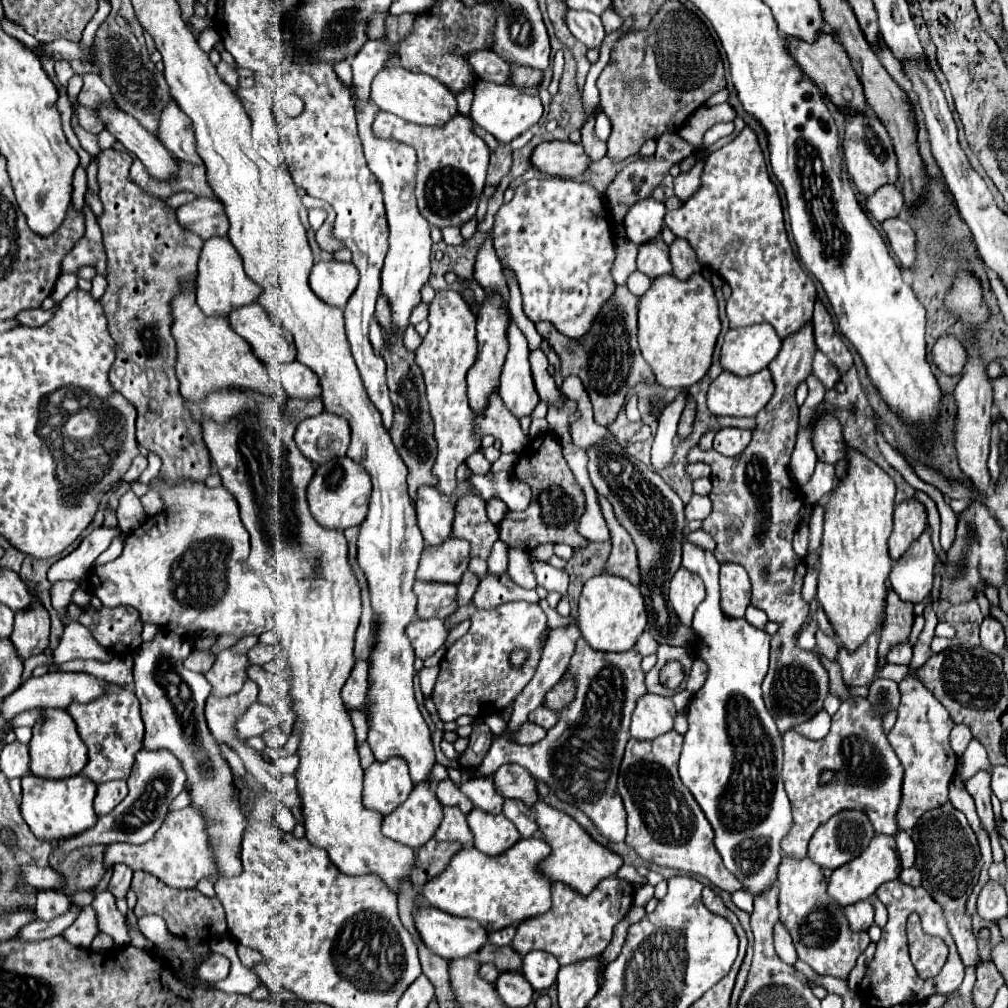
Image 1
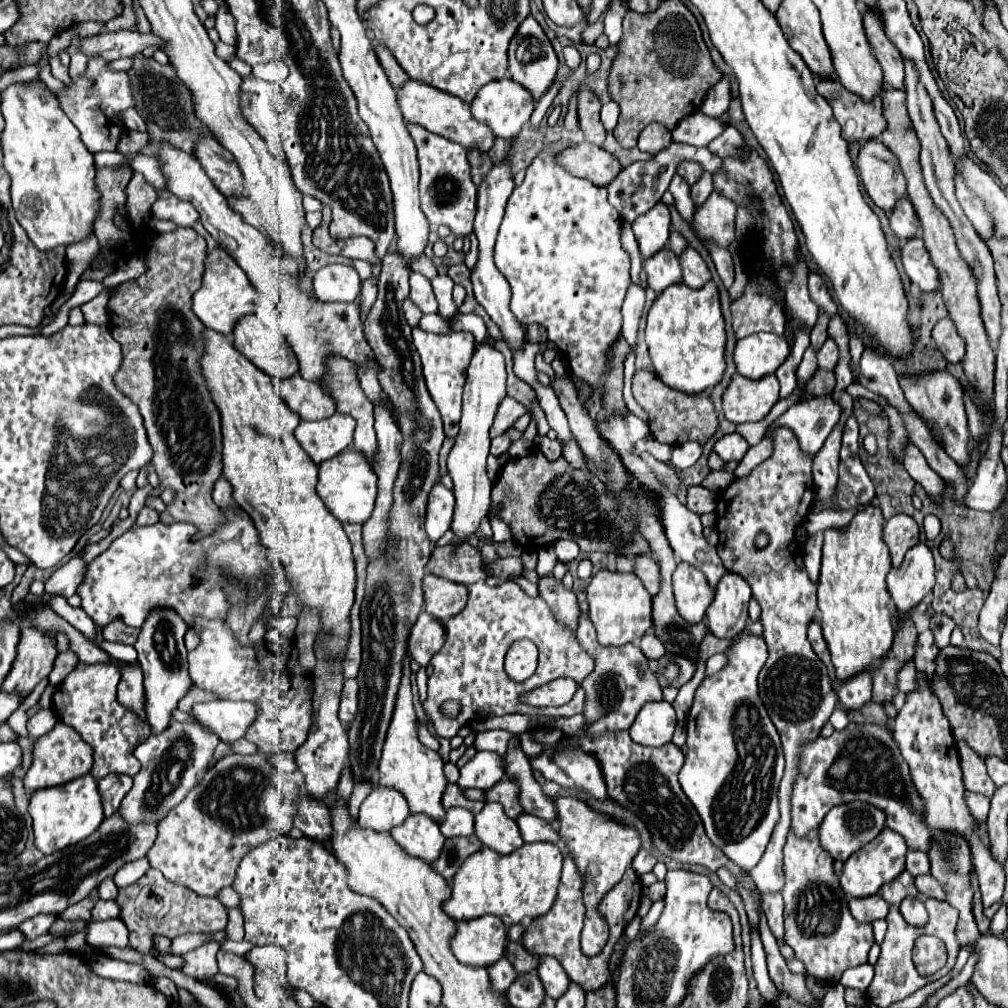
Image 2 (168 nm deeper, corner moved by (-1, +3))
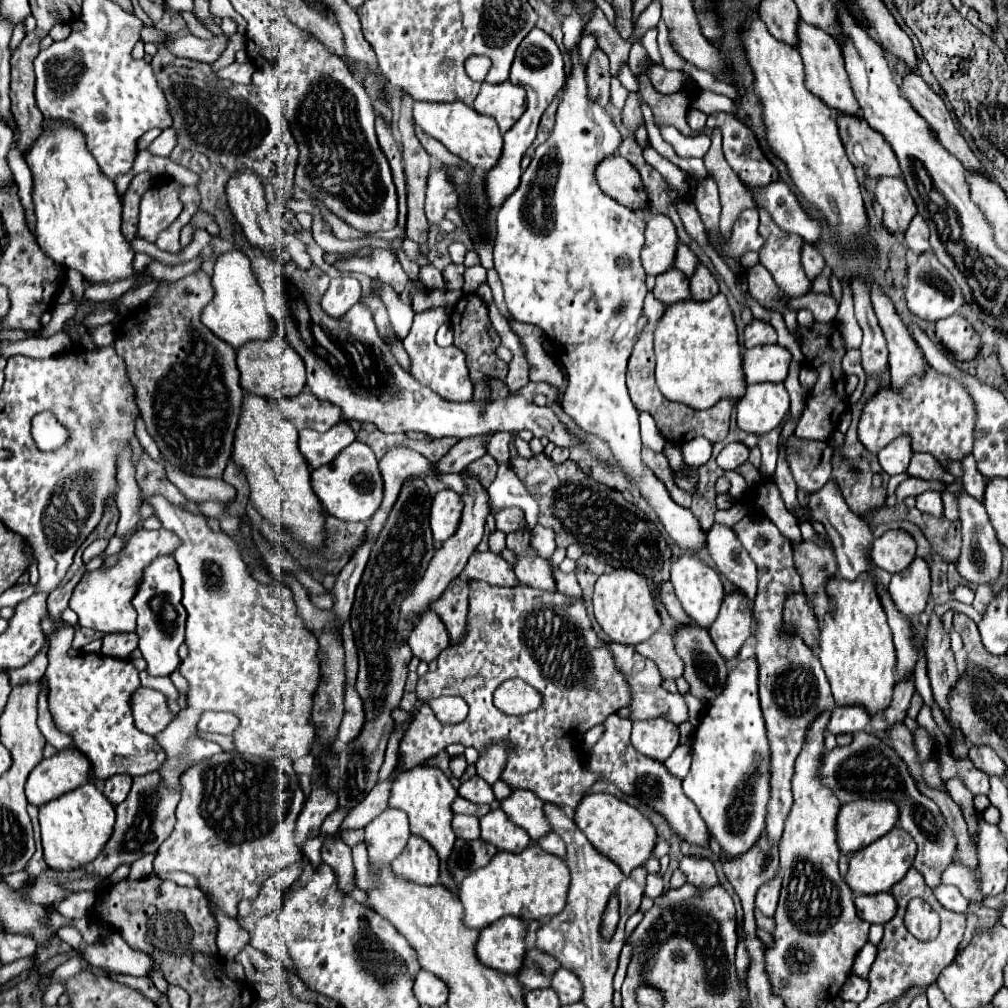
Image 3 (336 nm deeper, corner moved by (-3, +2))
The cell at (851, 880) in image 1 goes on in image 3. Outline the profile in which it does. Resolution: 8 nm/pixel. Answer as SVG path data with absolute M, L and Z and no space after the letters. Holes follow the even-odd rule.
M894 827L890 833L880 837L878 841L870 843L868 847L856 851L850 859L850 871L846 883L852 887L854 893L882 893L890 891L894 883L898 883L906 871L912 867L912 861L916 857L916 843L914 839L902 831L900 827Z

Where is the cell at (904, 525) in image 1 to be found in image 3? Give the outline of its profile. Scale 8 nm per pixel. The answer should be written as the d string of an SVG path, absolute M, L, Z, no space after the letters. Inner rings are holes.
M888 531L872 545L872 561L876 567L896 575L904 571L916 555L914 539L904 531Z

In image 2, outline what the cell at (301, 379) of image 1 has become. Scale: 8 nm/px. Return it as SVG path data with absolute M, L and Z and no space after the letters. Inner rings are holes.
M300 372L280 380L280 396L302 420L322 420L336 412L334 400L316 382L300 378Z

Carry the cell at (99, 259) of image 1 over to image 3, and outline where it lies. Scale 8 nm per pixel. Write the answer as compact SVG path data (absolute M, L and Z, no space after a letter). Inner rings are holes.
M102 325L98 329L92 329L90 335L98 343L98 347L106 347L106 345L114 343L114 327L112 325Z

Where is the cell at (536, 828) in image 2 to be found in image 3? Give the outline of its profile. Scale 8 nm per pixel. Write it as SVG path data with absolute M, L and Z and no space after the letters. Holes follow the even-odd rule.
M548 833L546 837L542 837L542 839L538 841L538 845L540 845L544 851L552 853L552 855L566 857L566 845L564 845L564 841L562 841L556 833Z

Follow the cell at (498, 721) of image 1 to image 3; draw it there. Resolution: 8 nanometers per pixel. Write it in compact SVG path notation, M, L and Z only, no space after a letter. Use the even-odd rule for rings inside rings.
M496 745L488 751L486 757L480 757L478 763L476 763L476 773L478 777L482 777L486 783L494 783L498 781L500 773L502 773L502 765L506 763L508 759L508 749L504 749L504 745Z

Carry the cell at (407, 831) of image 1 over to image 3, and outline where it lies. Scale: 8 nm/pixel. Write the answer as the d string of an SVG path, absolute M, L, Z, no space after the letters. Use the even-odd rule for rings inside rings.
M412 835L404 853L392 863L392 871L398 879L406 879L408 883L418 885L438 885L440 879L440 863L436 851L422 839Z

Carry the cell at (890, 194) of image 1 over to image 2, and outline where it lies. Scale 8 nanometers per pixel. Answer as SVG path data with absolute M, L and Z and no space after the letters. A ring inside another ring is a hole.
M900 198L900 202L896 202L894 210L890 210L888 214L888 220L890 220L890 228L900 240L918 236L918 218L908 198Z

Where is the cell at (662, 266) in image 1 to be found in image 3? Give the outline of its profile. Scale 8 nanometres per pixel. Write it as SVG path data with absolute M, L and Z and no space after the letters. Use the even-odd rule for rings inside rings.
M672 267L670 271L662 273L656 277L656 287L654 287L654 297L662 301L664 305L674 305L678 301L690 299L690 281L682 271Z

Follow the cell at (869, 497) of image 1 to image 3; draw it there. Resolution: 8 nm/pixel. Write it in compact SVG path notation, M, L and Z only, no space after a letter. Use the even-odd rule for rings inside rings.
M860 575L852 583L834 577L828 583L828 591L836 601L836 615L834 619L826 617L822 623L818 659L830 681L836 705L864 707L868 715L874 715L890 705L890 695L898 681L894 677L896 655L886 613L868 575Z

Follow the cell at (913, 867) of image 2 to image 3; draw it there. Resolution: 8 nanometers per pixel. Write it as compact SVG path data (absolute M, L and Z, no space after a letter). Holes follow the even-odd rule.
M962 863L950 865L944 871L944 875L942 875L942 883L944 885L956 885L960 889L960 893L966 897L968 903L980 905L982 899L984 899L984 895L980 891L980 875L978 875L978 869L966 867Z

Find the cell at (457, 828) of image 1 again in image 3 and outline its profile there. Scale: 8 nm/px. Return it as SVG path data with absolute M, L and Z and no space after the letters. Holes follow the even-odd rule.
M454 815L452 827L454 827L454 833L456 833L458 839L466 839L466 841L480 839L480 825L478 825L478 819L476 817Z

